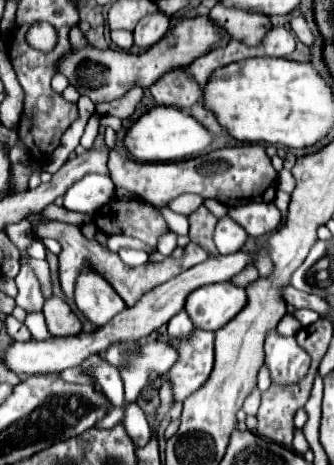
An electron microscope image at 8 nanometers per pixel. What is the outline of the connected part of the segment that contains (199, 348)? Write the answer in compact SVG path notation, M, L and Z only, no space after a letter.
M197 330L191 340L169 340L171 346L179 350L179 362L157 380L161 386L165 380L171 380L173 384L173 394L177 402L183 402L187 396L197 392L201 384L211 374L213 368L213 332Z

